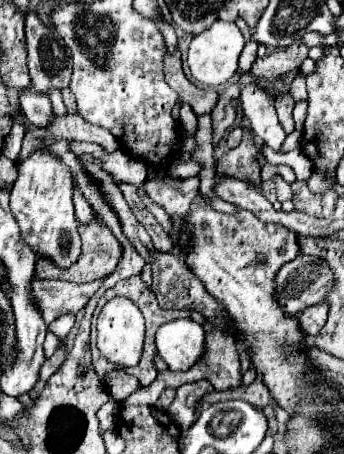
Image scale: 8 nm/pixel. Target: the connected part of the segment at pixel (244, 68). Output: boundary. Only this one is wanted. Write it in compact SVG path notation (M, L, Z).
M243 20L235 22L239 26L239 30L245 36L245 47L240 55L238 63L238 72L243 75L249 71L257 58L258 44L252 39L251 28L247 28L247 24L243 24Z

